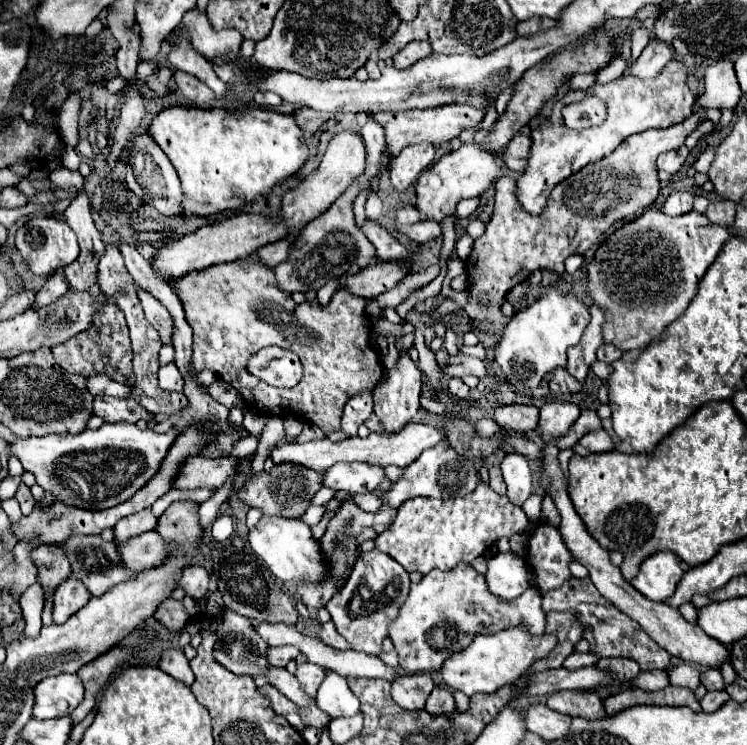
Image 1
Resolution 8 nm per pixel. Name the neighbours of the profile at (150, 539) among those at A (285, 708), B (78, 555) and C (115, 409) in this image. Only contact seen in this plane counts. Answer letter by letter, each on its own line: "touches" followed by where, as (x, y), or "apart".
A: apart
B: touches (121, 561)
C: apart

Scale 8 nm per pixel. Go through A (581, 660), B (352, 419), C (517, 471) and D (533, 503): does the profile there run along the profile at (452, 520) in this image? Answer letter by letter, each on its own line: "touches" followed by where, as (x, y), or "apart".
A: apart
B: apart
C: touches (512, 502)
D: touches (524, 513)

